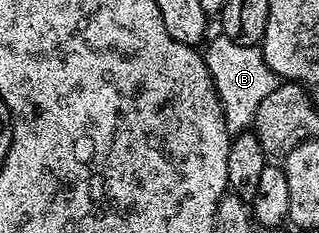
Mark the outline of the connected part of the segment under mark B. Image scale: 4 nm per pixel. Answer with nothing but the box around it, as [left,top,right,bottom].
[204,35,278,135]

